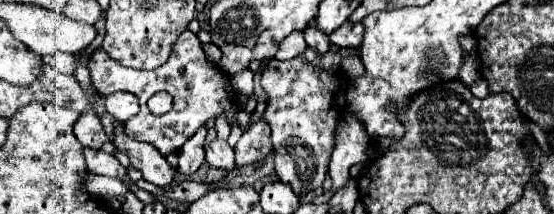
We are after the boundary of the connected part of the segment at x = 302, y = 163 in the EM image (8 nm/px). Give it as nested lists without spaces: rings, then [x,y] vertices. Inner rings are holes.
[[[307,48],[303,54],[295,56],[293,60],[275,60],[271,58],[261,74],[261,86],[267,94],[267,108],[263,114],[263,120],[271,128],[271,144],[273,144],[273,156],[275,156],[275,172],[277,176],[291,184],[295,194],[319,188],[327,176],[331,152],[335,148],[335,130],[337,122],[343,116],[347,108],[347,88],[349,80],[341,70],[341,62],[347,56],[357,56],[359,48],[341,48],[339,52],[325,52],[319,54],[315,48]]]

